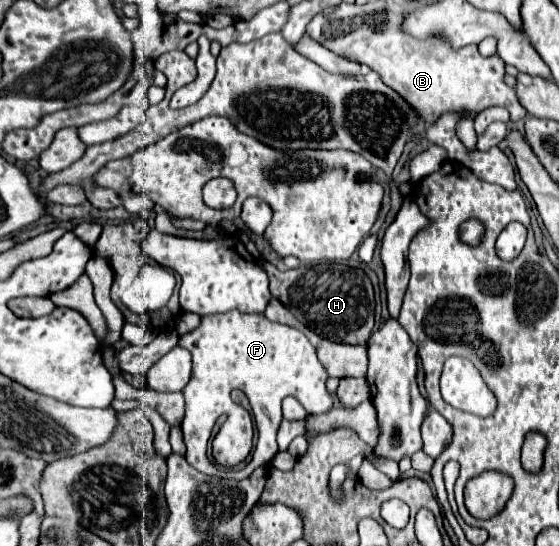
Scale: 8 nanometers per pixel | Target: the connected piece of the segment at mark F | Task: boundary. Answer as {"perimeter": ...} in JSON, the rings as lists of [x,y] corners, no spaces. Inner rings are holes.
{"perimeter":[[[215,313],[201,317],[197,329],[179,337],[177,345],[191,351],[193,355],[193,373],[189,383],[183,387],[185,397],[185,417],[181,423],[183,439],[187,445],[187,461],[205,475],[217,475],[225,479],[245,479],[259,465],[271,461],[277,453],[277,429],[281,423],[281,401],[287,395],[293,395],[301,401],[309,415],[321,415],[333,409],[333,397],[327,391],[327,369],[315,357],[315,349],[305,339],[301,341],[301,331],[295,327],[273,323],[263,313]],[[233,389],[243,389],[247,395],[258,439],[251,463],[241,471],[219,471],[207,459],[207,439],[211,437],[215,421],[227,411],[229,393]]]}

